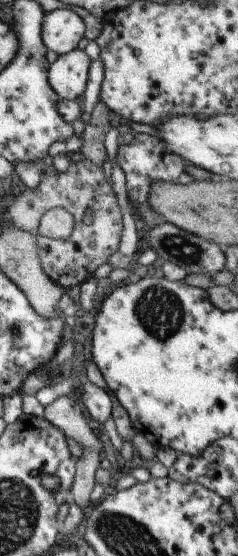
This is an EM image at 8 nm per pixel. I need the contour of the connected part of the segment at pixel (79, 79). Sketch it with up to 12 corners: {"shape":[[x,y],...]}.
{"shape":[[78,48],[49,66],[60,99],[85,91],[90,57]]}

